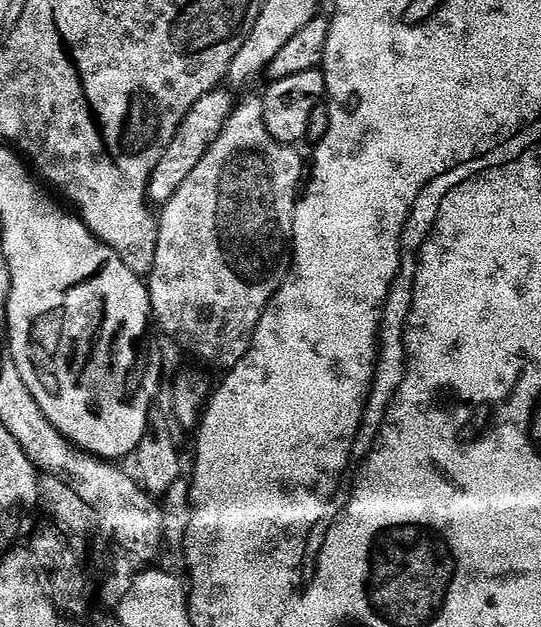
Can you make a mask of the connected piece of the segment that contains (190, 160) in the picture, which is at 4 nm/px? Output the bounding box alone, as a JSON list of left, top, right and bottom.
[148,88,234,204]

